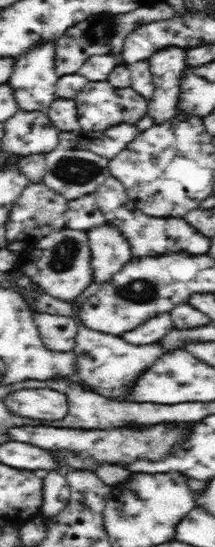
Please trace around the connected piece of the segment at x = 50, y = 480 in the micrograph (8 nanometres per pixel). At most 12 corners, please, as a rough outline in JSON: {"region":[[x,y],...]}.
{"region":[[58,472],[44,478],[44,518],[67,508],[70,487]]}

